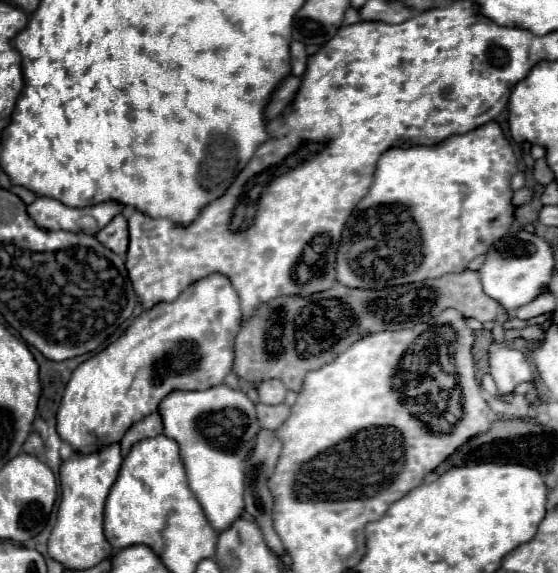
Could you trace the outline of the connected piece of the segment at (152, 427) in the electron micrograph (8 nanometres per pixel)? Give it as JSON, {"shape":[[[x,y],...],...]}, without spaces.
{"shape":[[[151,413],[147,417],[143,417],[139,423],[133,423],[127,429],[127,433],[123,435],[123,439],[121,439],[123,455],[129,453],[133,443],[137,443],[141,439],[147,439],[147,437],[153,437],[153,435],[161,435],[161,433],[163,433],[163,421],[161,421],[159,413]]]}

